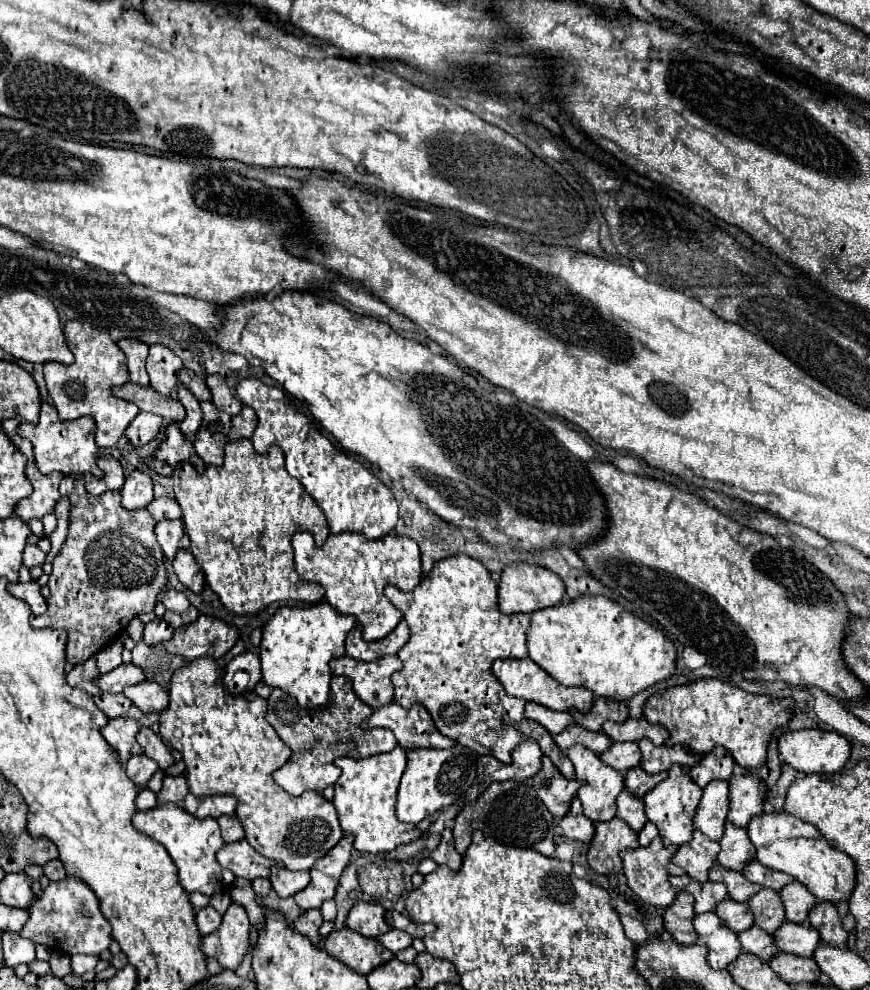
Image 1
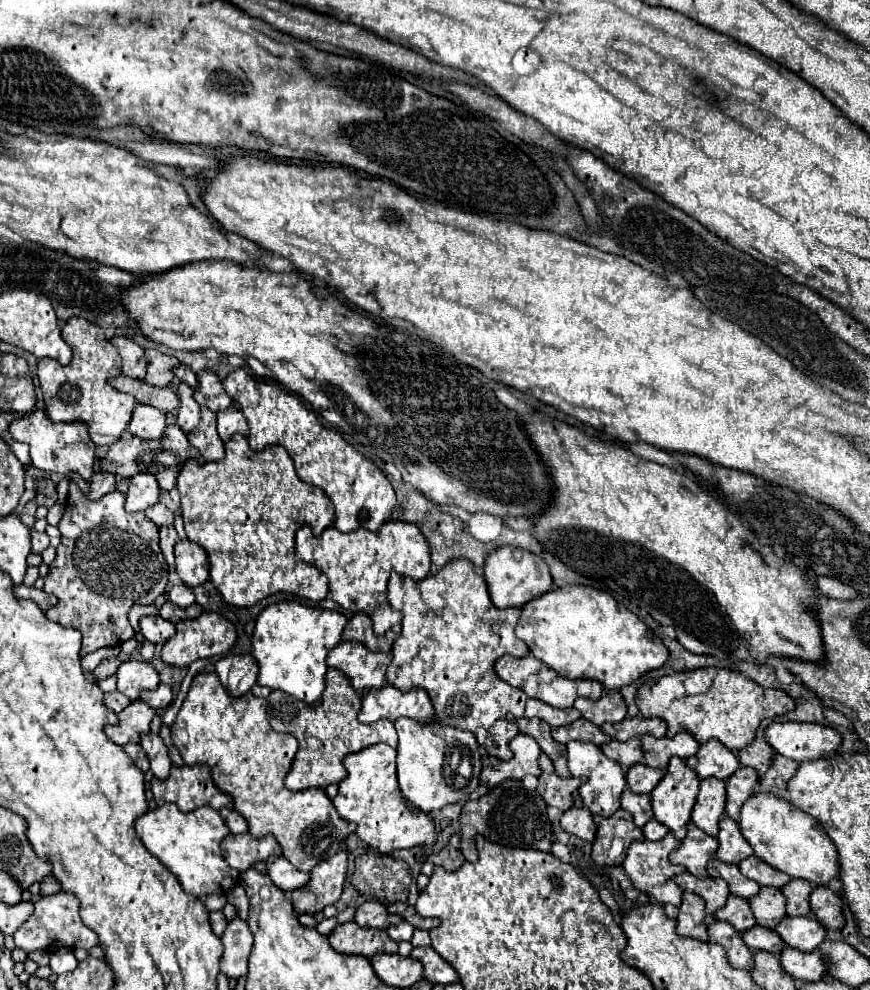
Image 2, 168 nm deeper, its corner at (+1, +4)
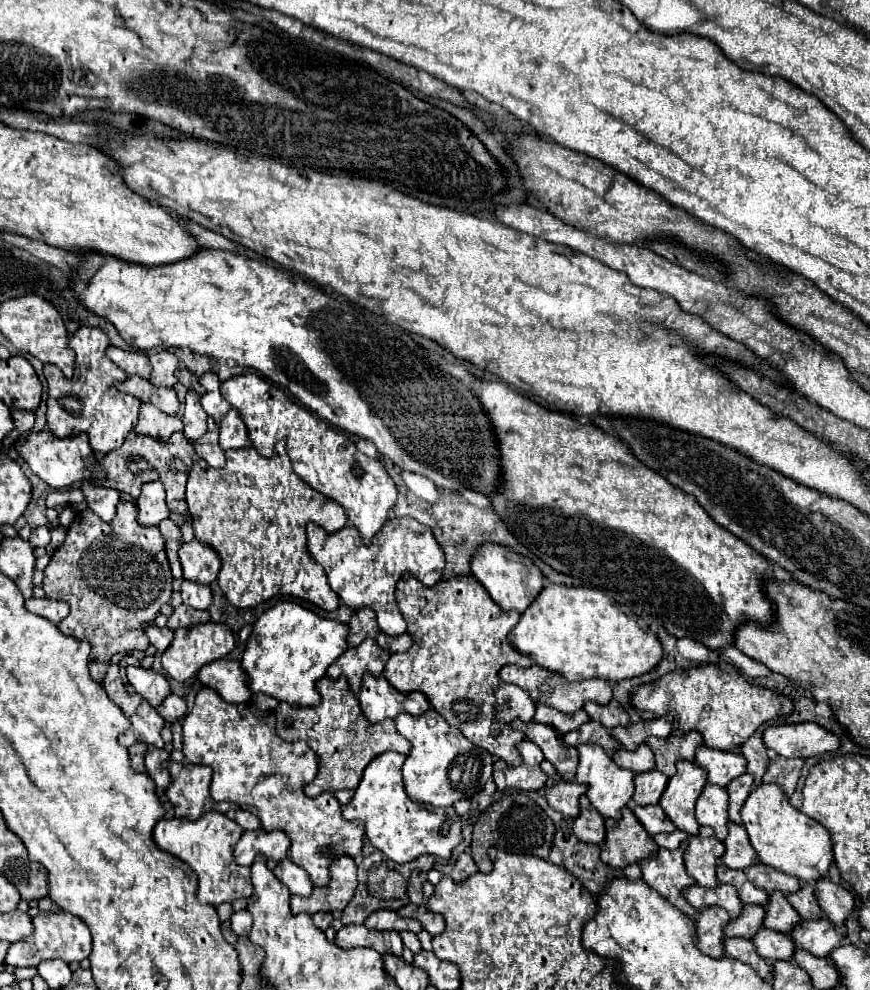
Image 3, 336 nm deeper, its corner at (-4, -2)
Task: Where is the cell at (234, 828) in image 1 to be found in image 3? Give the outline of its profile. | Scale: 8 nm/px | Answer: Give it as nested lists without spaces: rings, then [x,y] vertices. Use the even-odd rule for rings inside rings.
[[[236,810],[236,812],[232,812],[232,820],[238,822],[244,830],[256,830],[256,828],[260,828],[260,820],[252,812],[248,812],[248,810]]]

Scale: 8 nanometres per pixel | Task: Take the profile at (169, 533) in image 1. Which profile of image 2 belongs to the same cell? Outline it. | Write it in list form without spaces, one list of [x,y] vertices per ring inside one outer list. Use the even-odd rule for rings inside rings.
[[[161,526],[159,528],[159,538],[161,538],[161,550],[163,550],[163,556],[167,560],[167,564],[173,568],[175,566],[175,554],[173,554],[173,546],[177,544],[177,530],[173,526]]]

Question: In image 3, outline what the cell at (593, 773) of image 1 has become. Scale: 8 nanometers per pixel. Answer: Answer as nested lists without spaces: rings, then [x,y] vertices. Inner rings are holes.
[[[582,744],[578,746],[580,752],[580,764],[576,772],[576,780],[588,784],[586,796],[590,798],[592,806],[604,816],[604,818],[620,818],[620,810],[630,802],[634,794],[634,772],[624,770],[614,764],[614,760],[604,752],[602,746],[596,744]]]

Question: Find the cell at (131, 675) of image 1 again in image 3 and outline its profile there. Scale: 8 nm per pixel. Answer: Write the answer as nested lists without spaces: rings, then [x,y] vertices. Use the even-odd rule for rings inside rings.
[[[126,666],[128,682],[134,686],[134,690],[150,702],[150,706],[158,706],[168,694],[170,694],[170,682],[164,674],[156,670],[146,670],[142,666]]]

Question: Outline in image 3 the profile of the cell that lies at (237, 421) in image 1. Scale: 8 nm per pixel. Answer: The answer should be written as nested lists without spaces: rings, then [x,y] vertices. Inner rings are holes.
[[[234,408],[220,422],[220,446],[222,450],[250,446],[246,424],[242,422],[240,414]]]

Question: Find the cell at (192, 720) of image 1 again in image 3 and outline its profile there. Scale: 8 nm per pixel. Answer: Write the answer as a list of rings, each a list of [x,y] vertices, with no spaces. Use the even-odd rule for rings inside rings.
[[[202,688],[196,694],[194,708],[188,712],[188,716],[182,720],[184,730],[184,756],[190,764],[204,764],[214,770],[210,794],[216,802],[236,802],[242,810],[248,810],[256,814],[262,822],[262,828],[266,832],[270,830],[282,830],[290,836],[290,858],[308,872],[314,886],[326,886],[330,882],[328,866],[332,860],[340,856],[356,858],[362,852],[364,844],[364,822],[362,820],[346,820],[342,818],[342,810],[334,794],[320,794],[316,798],[310,798],[304,794],[304,786],[308,780],[298,778],[314,778],[318,772],[318,756],[310,750],[310,746],[302,740],[298,742],[284,742],[278,738],[274,730],[274,714],[260,712],[254,702],[244,704],[230,704],[224,702],[216,690]]]

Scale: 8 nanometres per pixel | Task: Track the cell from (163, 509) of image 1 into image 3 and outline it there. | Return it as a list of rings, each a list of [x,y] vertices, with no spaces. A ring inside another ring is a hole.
[[[170,518],[162,520],[162,522],[158,524],[158,528],[160,528],[164,540],[182,540],[182,532],[180,532],[178,524],[174,524]]]

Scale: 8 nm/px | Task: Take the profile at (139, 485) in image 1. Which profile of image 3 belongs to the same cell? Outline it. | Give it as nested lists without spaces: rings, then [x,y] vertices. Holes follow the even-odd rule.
[[[148,482],[142,486],[142,494],[136,500],[138,506],[138,522],[142,526],[158,526],[164,518],[170,516],[166,506],[166,494],[162,482]]]

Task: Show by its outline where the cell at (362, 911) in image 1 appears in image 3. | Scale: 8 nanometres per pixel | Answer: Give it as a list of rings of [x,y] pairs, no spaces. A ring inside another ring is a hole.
[[[376,910],[368,916],[368,920],[364,924],[368,928],[374,928],[374,930],[392,930],[396,920],[398,920],[398,912],[394,912],[394,910]]]

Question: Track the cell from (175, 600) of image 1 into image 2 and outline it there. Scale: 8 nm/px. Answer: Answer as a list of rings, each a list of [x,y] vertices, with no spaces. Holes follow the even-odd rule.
[[[185,584],[173,586],[173,588],[169,590],[169,594],[167,594],[167,596],[169,596],[169,602],[177,604],[179,608],[187,608],[187,606],[191,606],[191,604],[195,602],[191,588],[189,588],[189,586],[185,586]]]

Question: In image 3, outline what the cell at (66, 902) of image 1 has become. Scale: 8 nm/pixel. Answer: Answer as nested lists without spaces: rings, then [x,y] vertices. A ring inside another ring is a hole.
[[[38,914],[34,920],[34,932],[28,938],[22,938],[14,944],[10,944],[8,954],[6,954],[6,964],[10,966],[38,966],[38,962],[48,960],[48,958],[60,958],[64,962],[80,962],[90,956],[92,952],[92,936],[88,932],[88,926],[80,920],[74,918],[72,914]]]

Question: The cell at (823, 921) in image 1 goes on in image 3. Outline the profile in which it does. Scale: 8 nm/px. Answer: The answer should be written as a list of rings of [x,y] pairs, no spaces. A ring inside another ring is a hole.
[[[822,878],[814,886],[818,904],[826,914],[826,918],[830,918],[830,922],[834,922],[836,926],[842,926],[854,908],[852,894],[844,886],[834,884],[830,878]]]

